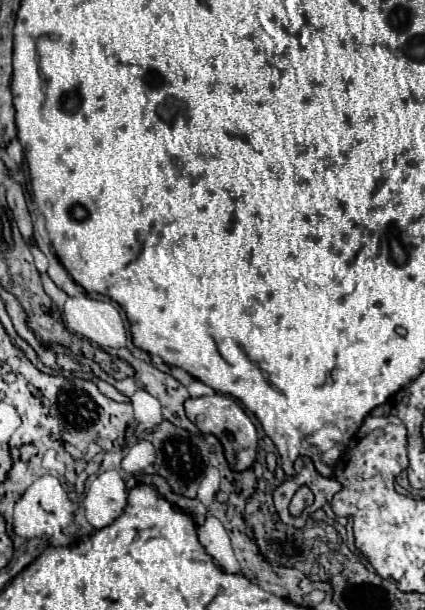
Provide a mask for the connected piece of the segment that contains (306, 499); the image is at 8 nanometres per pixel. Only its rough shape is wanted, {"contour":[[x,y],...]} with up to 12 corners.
{"contour":[[302,486],[292,502],[290,512],[298,516],[314,502],[311,490]]}

